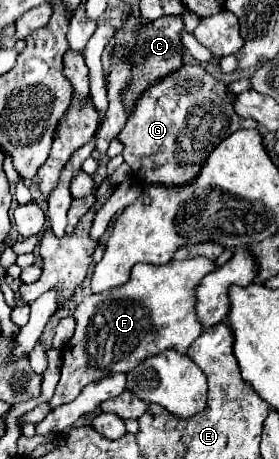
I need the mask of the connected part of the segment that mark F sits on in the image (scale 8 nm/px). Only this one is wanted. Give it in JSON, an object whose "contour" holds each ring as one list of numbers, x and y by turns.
{"contour":[[201,257,171,261,167,265,137,263,131,269,131,281,123,283,123,287,85,297,73,313,77,323,75,335,63,347,61,379,49,405,71,403,85,385,117,371,129,373,139,361,163,349,185,353,201,335,201,325,193,311,193,289,213,269,215,261]]}

